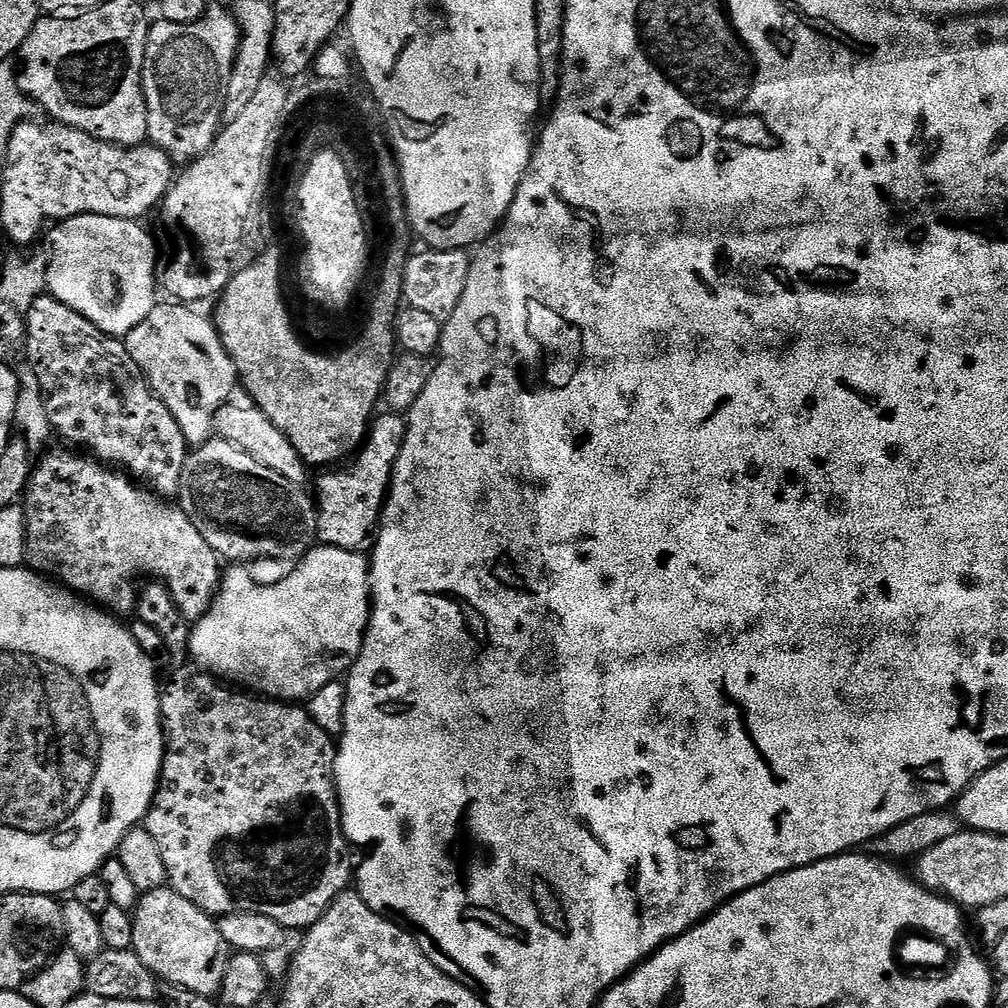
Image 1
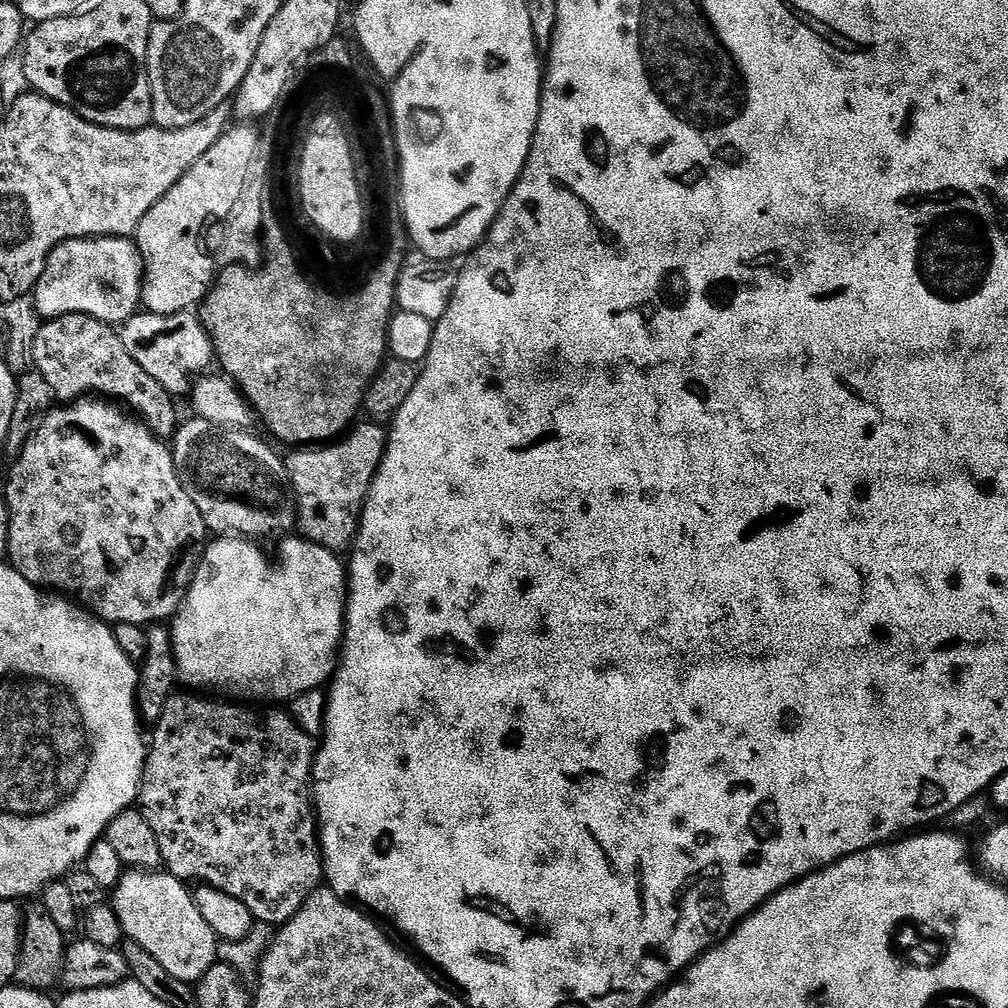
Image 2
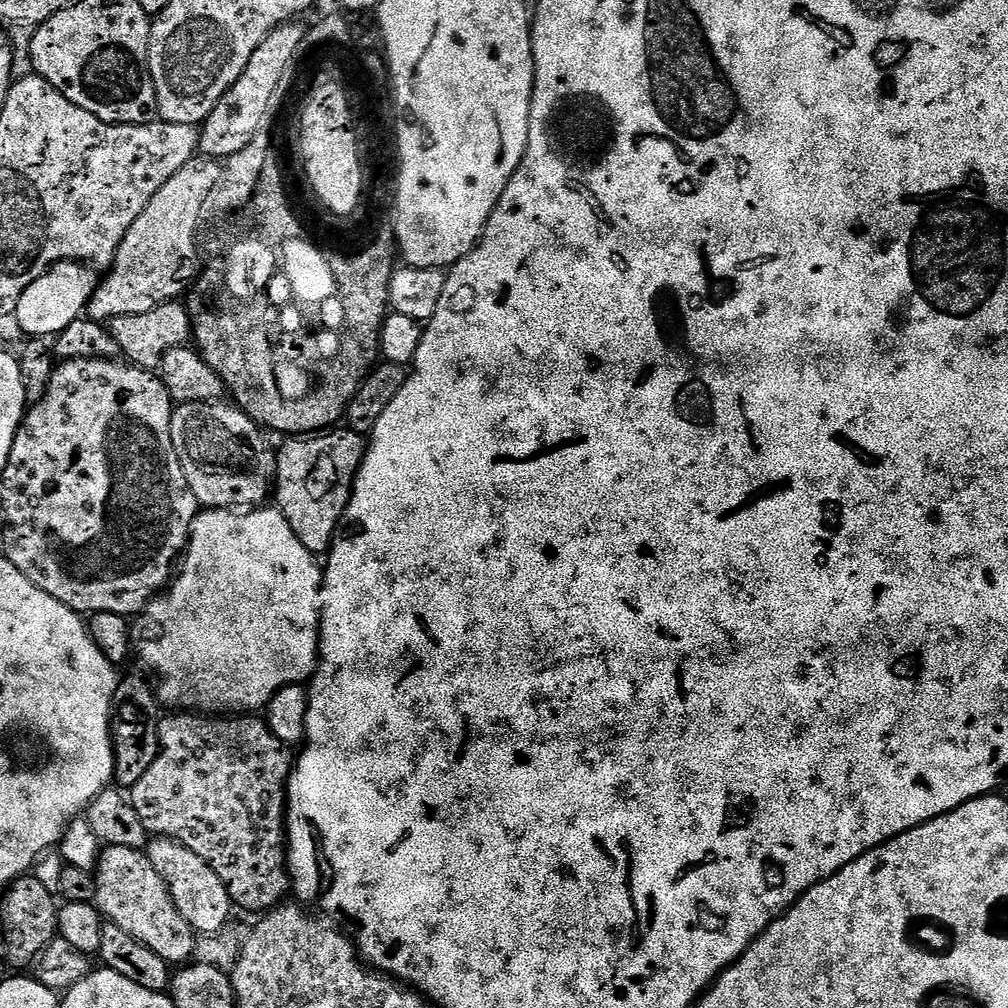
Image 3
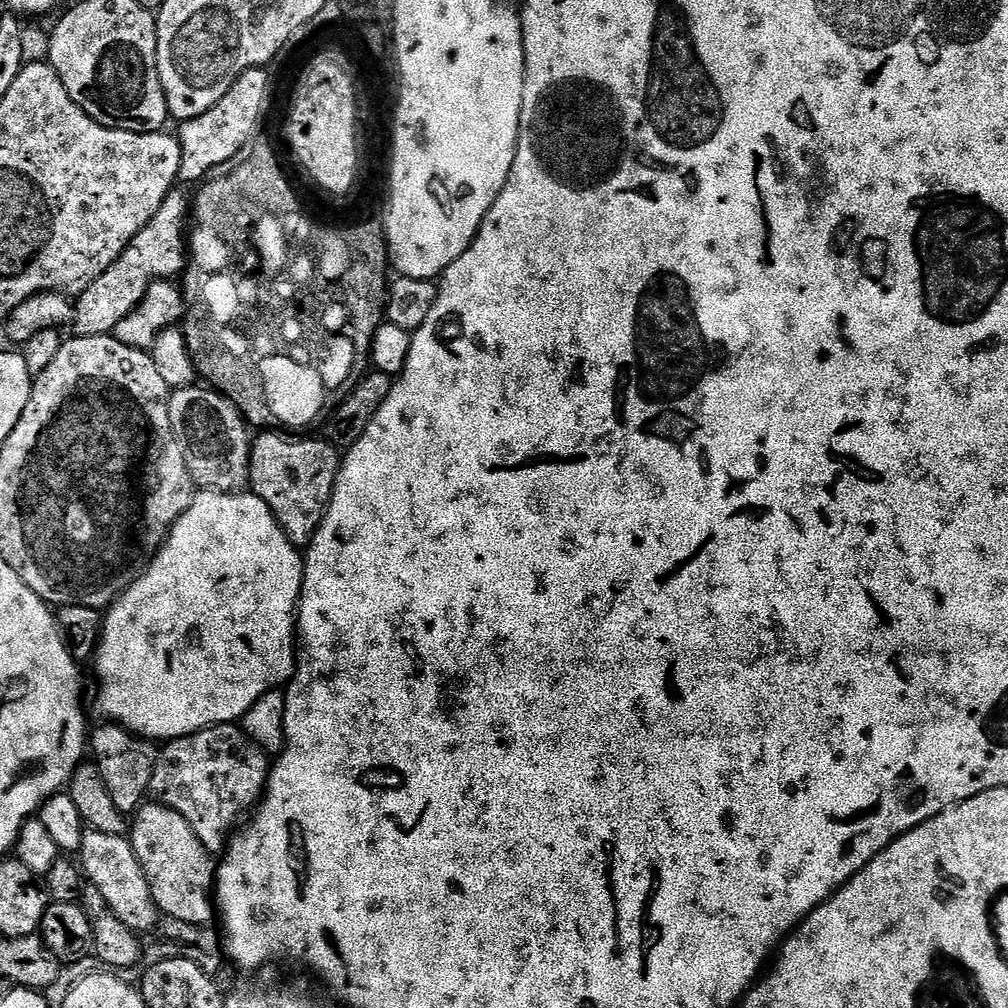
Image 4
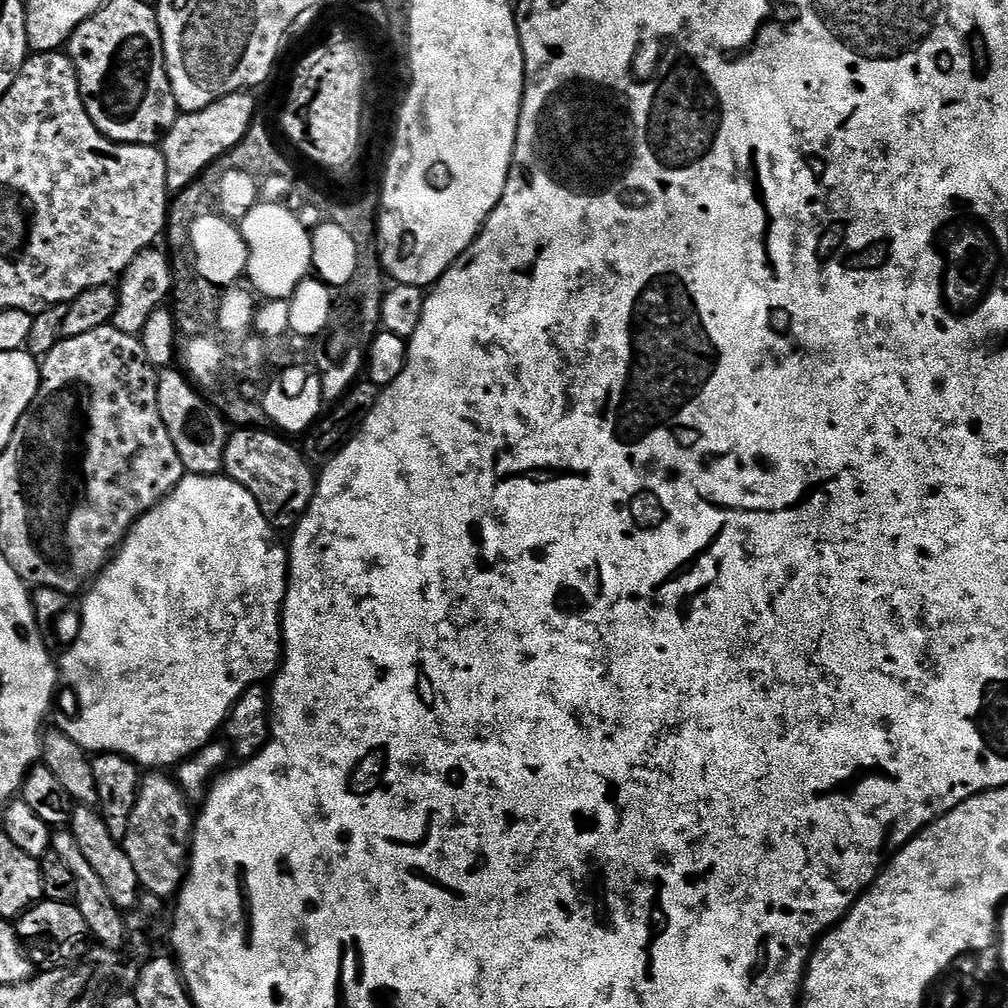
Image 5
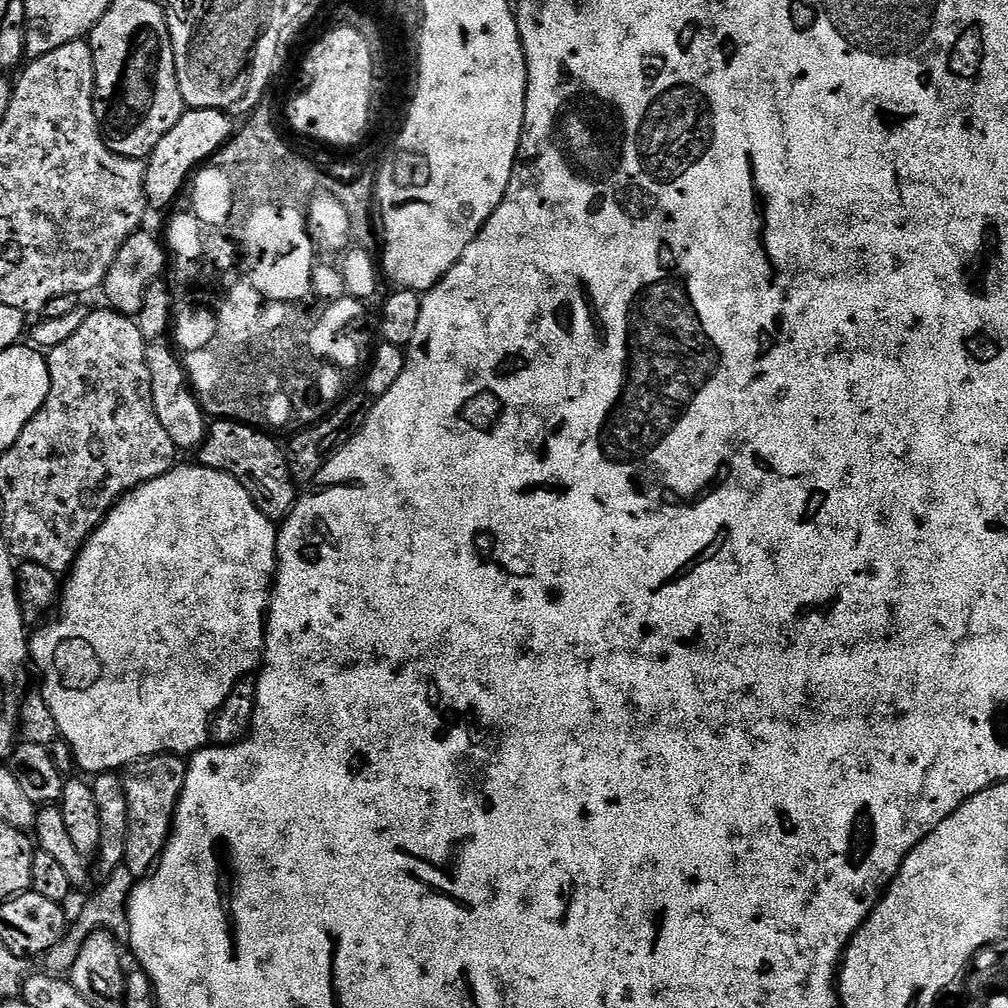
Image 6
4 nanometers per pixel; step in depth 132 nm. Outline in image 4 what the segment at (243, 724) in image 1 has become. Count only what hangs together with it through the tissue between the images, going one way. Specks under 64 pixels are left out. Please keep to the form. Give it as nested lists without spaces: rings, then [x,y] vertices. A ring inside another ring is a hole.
[[[239,723],[215,724],[189,736],[169,740],[159,749],[150,792],[159,803],[178,810],[178,814],[190,822],[208,852],[220,854],[227,849],[228,841],[232,839],[241,821],[259,805],[268,786],[269,771],[268,753],[244,733]]]

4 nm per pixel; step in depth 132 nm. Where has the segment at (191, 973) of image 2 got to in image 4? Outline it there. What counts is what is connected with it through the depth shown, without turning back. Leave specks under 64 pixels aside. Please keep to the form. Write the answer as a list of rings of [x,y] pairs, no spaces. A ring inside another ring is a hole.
[[[88,828],[80,843],[78,863],[84,870],[91,887],[97,888],[106,898],[106,902],[122,922],[137,934],[145,934],[156,924],[158,909],[152,897],[150,882],[138,862],[128,836],[102,834],[98,830]]]

